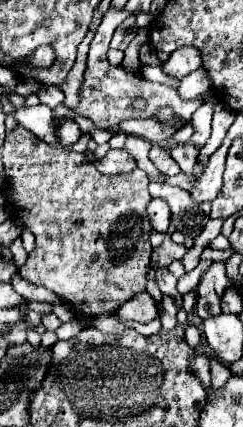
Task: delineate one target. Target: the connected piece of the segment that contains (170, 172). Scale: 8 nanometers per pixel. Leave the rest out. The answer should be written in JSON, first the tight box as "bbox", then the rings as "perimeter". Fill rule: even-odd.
{"bbox":[149,146,179,176],"perimeter":[[[153,146],[151,152],[149,152],[149,158],[151,162],[157,166],[157,170],[161,174],[167,174],[167,176],[175,176],[179,172],[179,164],[171,158],[169,150],[167,148],[161,148],[161,146]]]}

